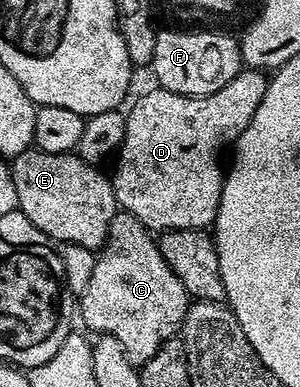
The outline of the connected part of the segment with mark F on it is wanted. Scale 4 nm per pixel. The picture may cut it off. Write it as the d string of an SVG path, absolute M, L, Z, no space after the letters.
M162 31L156 34L156 49L149 66L154 70L154 79L159 88L181 95L211 95L216 89L224 89L232 77L243 70L242 49L237 38L222 31Z

